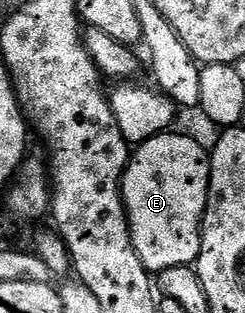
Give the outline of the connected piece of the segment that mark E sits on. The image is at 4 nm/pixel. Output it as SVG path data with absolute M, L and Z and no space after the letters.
M167 132L157 134L141 143L133 151L132 161L122 176L122 202L126 206L126 219L130 222L132 244L151 272L194 266L198 261L202 243L202 217L206 211L206 197L210 194L210 159L208 150L186 134Z

